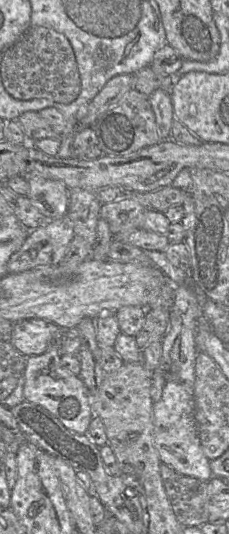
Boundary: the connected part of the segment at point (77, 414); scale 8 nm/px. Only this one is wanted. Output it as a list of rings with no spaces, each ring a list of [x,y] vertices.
[[[59,339],[46,352],[27,357],[22,376],[24,377],[25,400],[45,408],[66,428],[86,434],[95,416],[91,406],[91,395],[79,376],[61,366]]]

